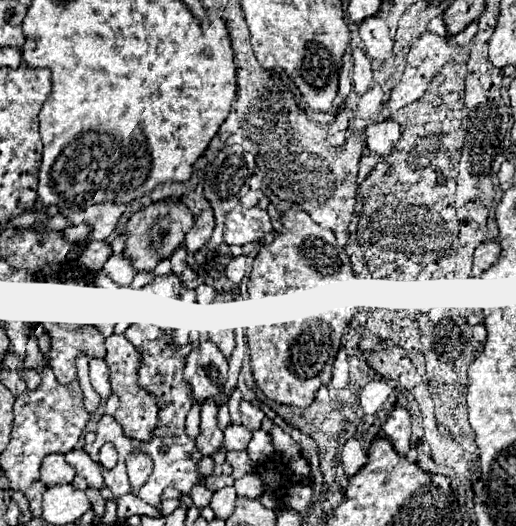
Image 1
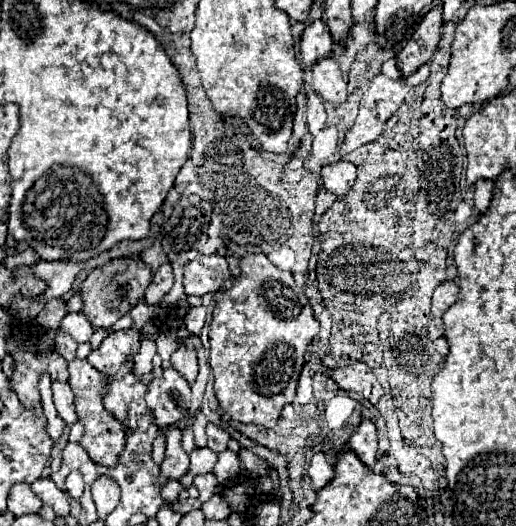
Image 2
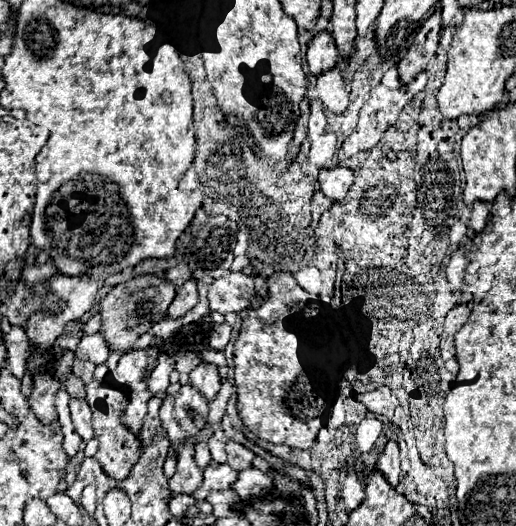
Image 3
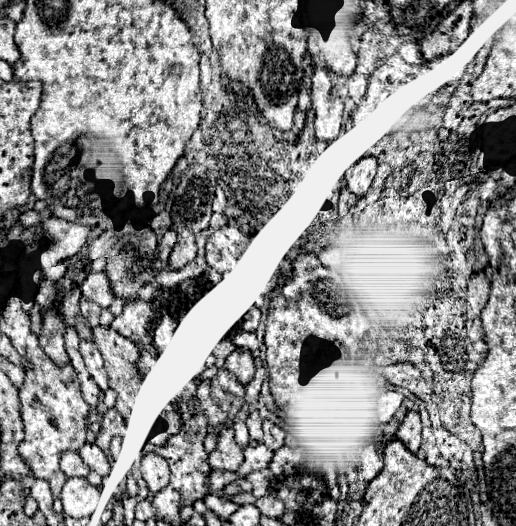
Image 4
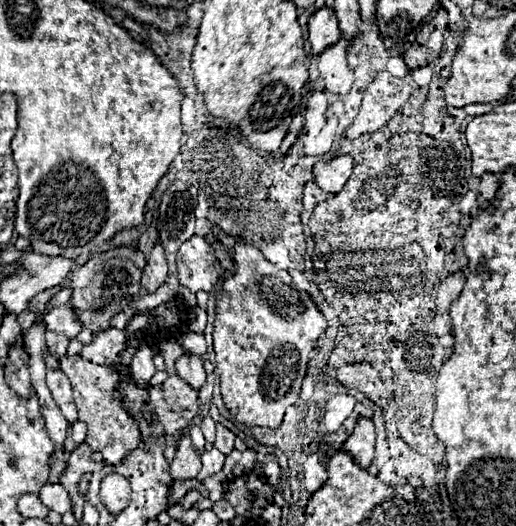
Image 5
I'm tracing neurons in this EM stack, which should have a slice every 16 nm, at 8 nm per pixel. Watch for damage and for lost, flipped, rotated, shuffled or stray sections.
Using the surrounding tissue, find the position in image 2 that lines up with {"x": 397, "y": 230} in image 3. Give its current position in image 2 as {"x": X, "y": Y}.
{"x": 401, "y": 217}

